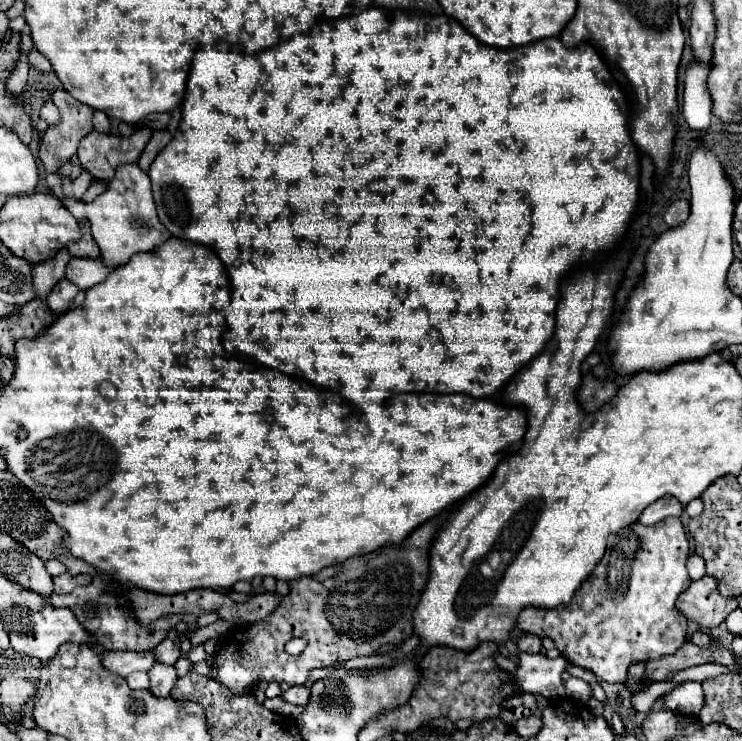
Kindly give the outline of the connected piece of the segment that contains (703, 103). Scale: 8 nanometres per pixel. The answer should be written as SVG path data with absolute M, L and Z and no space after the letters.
M692 61L684 79L684 103L682 115L690 129L708 129L712 117L712 99L706 89L708 65Z

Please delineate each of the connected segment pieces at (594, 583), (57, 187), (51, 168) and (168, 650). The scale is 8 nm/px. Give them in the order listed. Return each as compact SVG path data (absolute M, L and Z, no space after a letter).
M668 517L656 525L632 523L608 537L608 549L592 575L576 591L572 603L558 609L526 607L518 617L518 629L542 637L550 637L556 649L572 665L590 669L600 681L624 683L628 667L632 663L656 661L664 655L672 655L686 643L686 617L674 607L678 595L692 583L686 571L686 559L690 555L690 543L686 539L684 525L678 517Z
M49 174L46 177L46 182L53 195L56 196L61 203L64 205L64 193L62 190L62 179L59 178L58 174Z
M64 89L54 91L52 101L60 111L60 121L48 127L40 145L40 159L48 173L56 173L58 167L76 153L80 139L92 131L94 113L92 107L78 103Z
M172 629L172 631L168 633L168 637L156 647L156 661L166 663L166 665L174 665L174 663L180 659L182 651L180 651L180 647L176 645L176 639L178 639L178 633L176 633L176 629Z

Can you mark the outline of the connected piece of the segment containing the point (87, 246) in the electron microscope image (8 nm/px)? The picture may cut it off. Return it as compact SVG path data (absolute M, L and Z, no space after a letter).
M82 219L80 223L82 223L80 225L82 227L82 239L68 243L70 255L74 255L74 257L98 257L100 255L100 249L98 249L98 243L94 241L94 237L90 233L88 219Z

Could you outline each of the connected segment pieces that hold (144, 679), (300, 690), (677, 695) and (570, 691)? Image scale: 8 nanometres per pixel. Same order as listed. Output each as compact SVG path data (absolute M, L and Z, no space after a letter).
M130 673L130 675L126 677L126 681L128 681L128 685L130 685L132 689L148 689L148 685L150 685L148 673Z
M296 685L296 687L286 689L280 697L282 697L284 701L292 703L292 705L306 705L306 701L308 701L308 697L310 697L310 689L308 689L308 687L302 687L302 685Z
M686 681L680 687L676 687L672 693L664 695L664 703L668 709L684 715L698 715L704 703L702 685L696 681Z
M570 677L570 679L566 681L566 695L572 697L572 699L578 699L578 701L582 701L582 703L586 703L588 697L592 695L592 691L590 691L590 685L588 685L586 681L576 679L576 677Z

